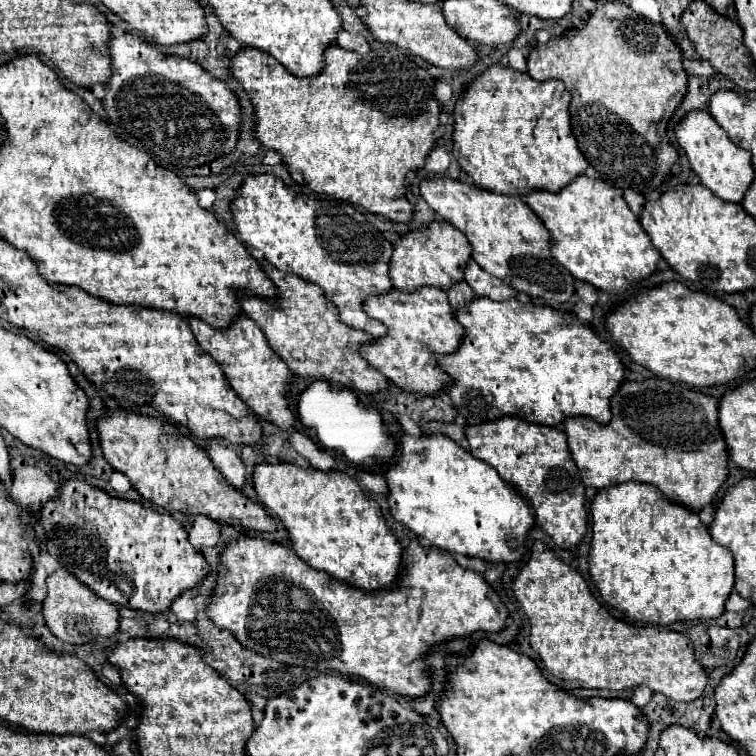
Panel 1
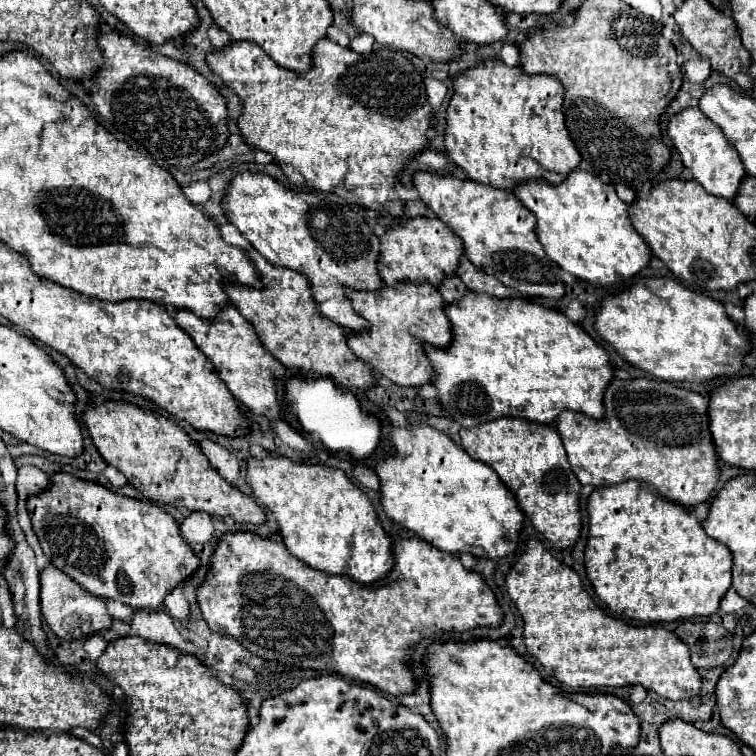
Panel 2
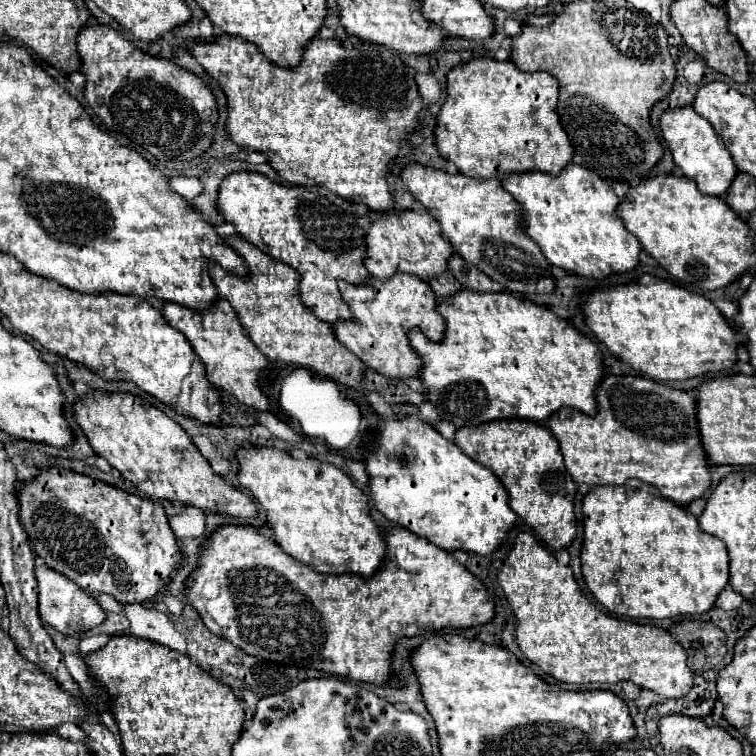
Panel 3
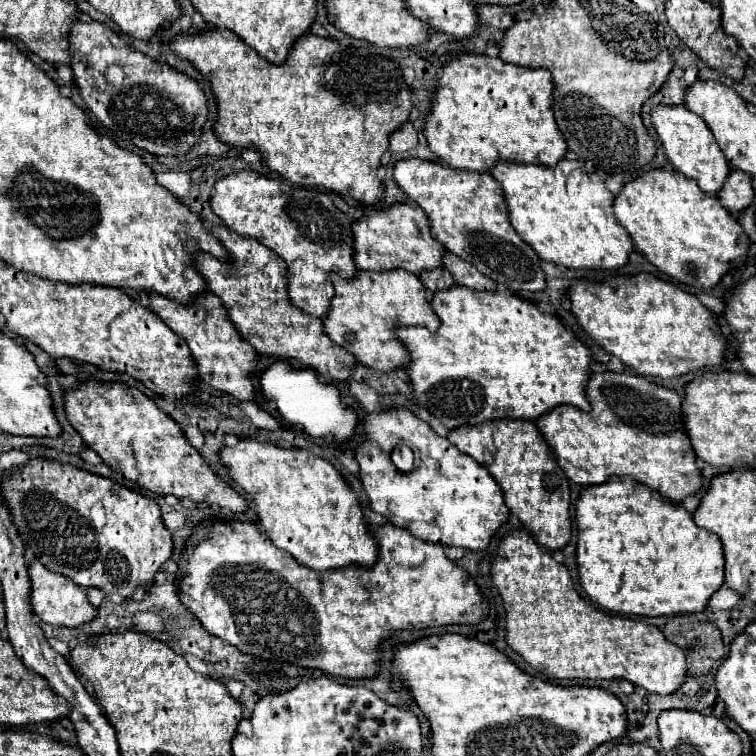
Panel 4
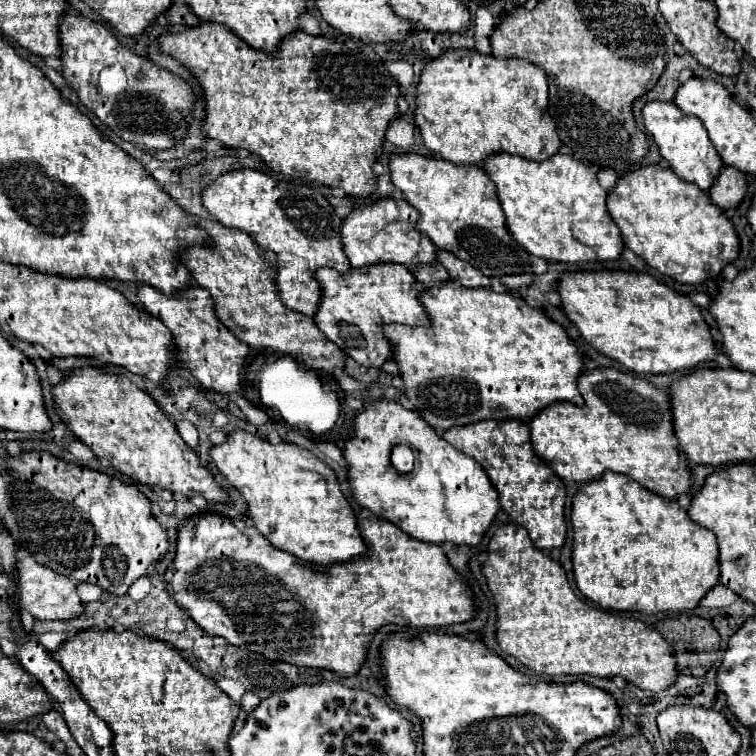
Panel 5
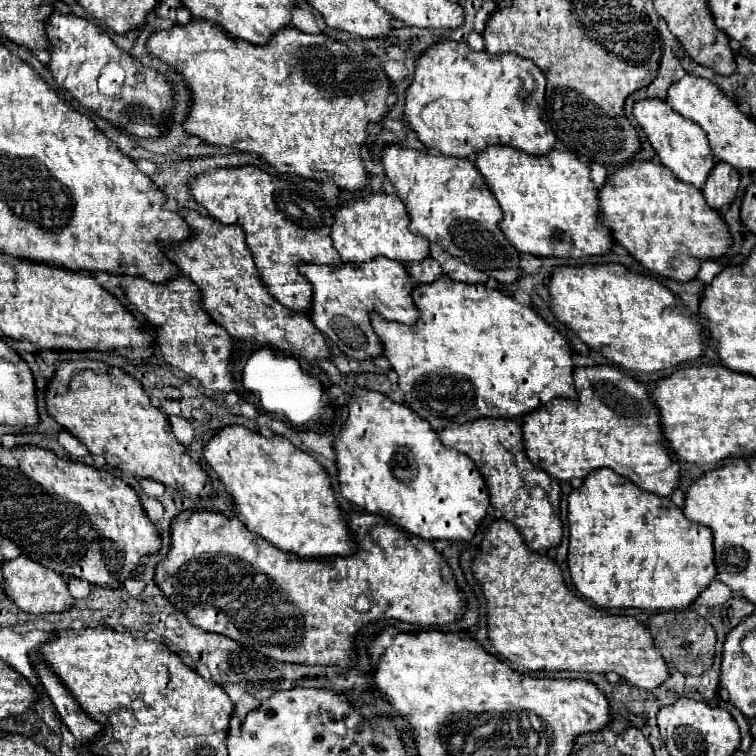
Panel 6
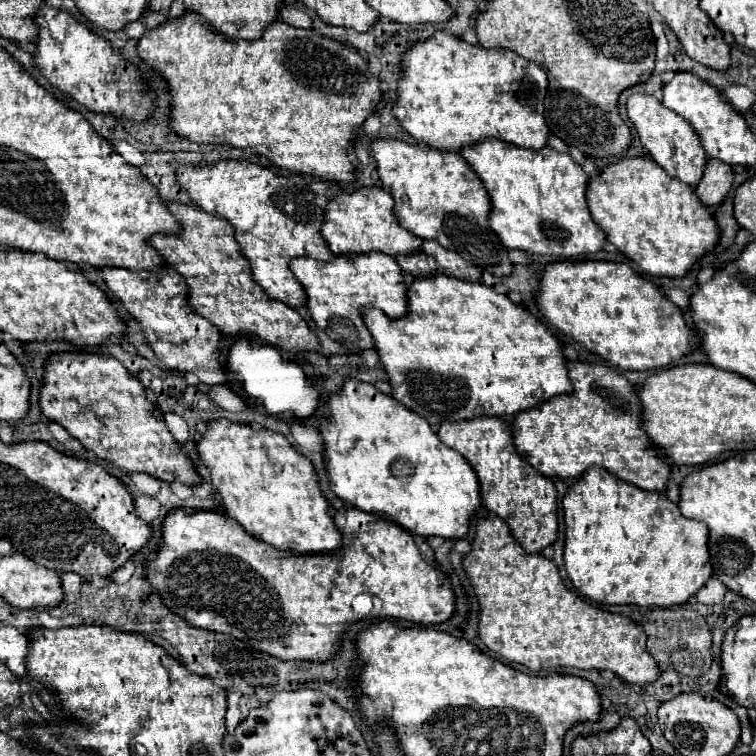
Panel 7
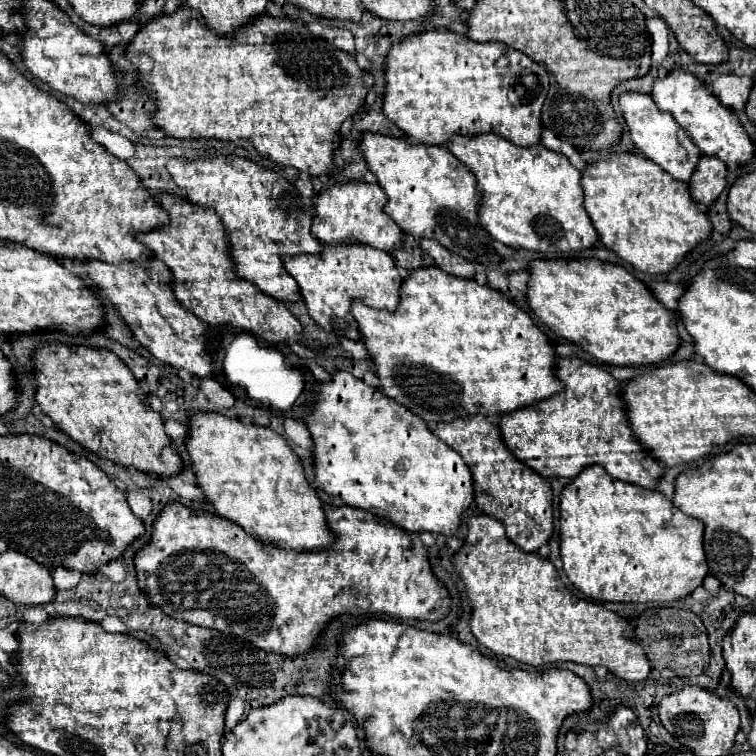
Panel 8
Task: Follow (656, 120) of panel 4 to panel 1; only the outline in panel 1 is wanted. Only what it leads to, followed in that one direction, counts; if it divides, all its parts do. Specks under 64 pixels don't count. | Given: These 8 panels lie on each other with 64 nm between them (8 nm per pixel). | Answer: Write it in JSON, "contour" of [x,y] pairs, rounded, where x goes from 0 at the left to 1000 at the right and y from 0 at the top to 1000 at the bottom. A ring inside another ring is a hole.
{"contour":[[[915,146],[910,148],[894,167],[892,180],[899,190],[899,196],[907,201],[907,209],[913,214],[913,222],[926,235],[926,243],[942,251],[950,262],[960,267],[979,267],[984,254],[989,251],[992,241],[997,238],[997,225],[992,214],[992,204],[981,196],[976,196],[960,175],[944,161],[944,156],[931,146]]]}

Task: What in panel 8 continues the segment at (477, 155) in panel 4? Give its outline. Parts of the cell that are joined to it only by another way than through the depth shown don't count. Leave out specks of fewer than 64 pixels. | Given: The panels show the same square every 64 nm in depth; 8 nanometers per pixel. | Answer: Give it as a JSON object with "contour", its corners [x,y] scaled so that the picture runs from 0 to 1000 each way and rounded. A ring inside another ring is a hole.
{"contour":[[[579,37],[579,40],[561,40],[553,45],[542,45],[537,50],[529,50],[521,61],[516,61],[511,79],[508,79],[508,101],[511,101],[511,122],[508,122],[508,135],[505,135],[505,148],[511,156],[516,156],[534,177],[540,177],[548,188],[553,190],[590,190],[595,185],[598,177],[614,177],[614,180],[627,180],[627,177],[659,177],[675,188],[680,188],[683,193],[706,193],[714,185],[714,146],[720,138],[720,130],[725,124],[725,114],[728,114],[728,101],[722,95],[722,90],[701,77],[696,77],[696,71],[683,69],[675,61],[667,61],[664,56],[627,56],[606,42],[595,42],[590,37]]]}

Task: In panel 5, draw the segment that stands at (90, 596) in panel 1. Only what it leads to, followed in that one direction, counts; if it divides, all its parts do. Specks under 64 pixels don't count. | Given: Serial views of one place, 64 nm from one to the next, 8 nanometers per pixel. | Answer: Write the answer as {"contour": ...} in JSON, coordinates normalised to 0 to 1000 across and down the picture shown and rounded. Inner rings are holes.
{"contour":[[[45,738],[24,741],[24,749],[19,754],[19,767],[21,767],[21,791],[26,804],[40,810],[45,817],[74,820],[74,817],[98,817],[108,812],[108,796],[101,786],[101,772],[87,762],[74,759],[61,749],[53,749]]]}

